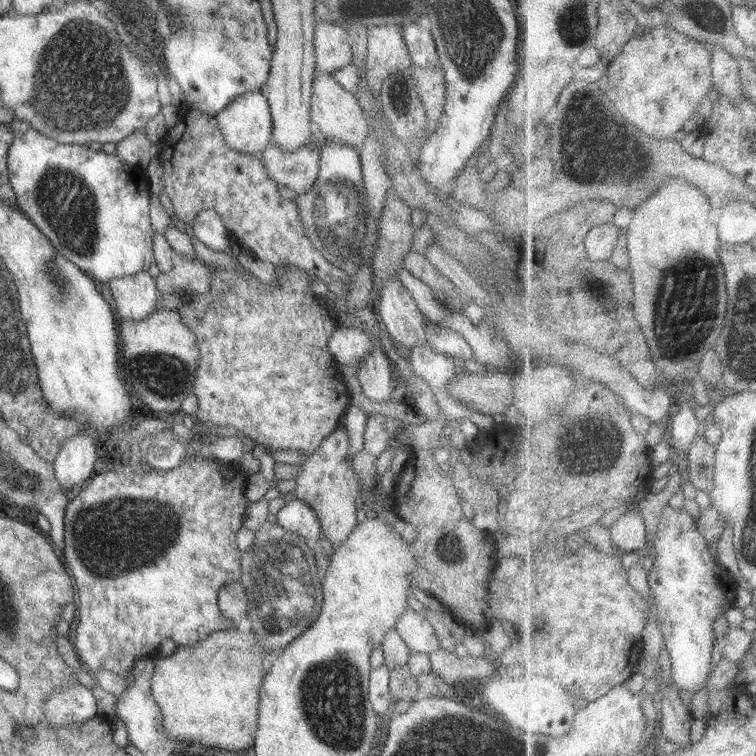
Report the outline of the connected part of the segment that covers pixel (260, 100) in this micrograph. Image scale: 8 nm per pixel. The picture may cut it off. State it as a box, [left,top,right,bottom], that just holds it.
[215,89,272,154]

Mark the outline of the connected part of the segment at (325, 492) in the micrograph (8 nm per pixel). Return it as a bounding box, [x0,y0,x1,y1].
[292,427,361,548]

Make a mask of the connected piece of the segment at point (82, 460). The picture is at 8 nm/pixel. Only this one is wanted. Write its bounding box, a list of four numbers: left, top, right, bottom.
[52,428,101,492]

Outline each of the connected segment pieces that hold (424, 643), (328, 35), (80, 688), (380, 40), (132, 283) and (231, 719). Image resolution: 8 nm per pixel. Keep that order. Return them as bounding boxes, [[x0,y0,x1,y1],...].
[[395,609,440,654],[314,20,352,73],[44,683,98,724],[364,24,412,98],[108,271,158,321],[150,628,274,750]]

